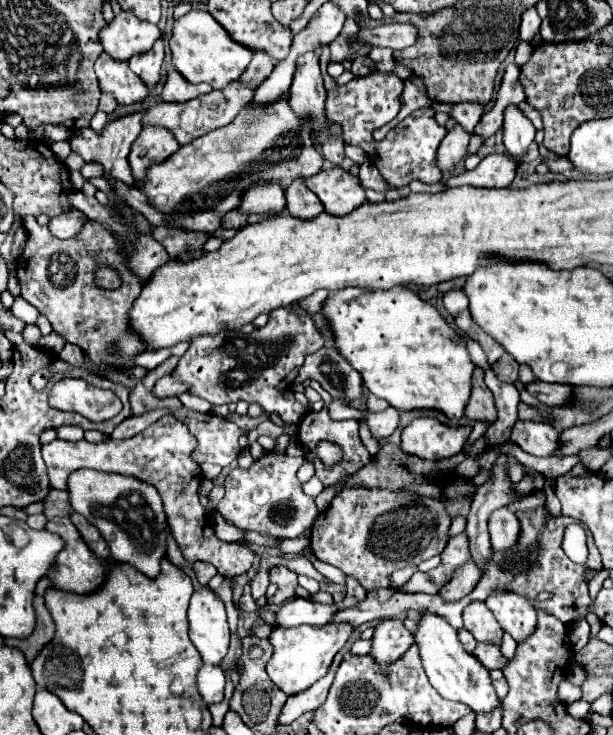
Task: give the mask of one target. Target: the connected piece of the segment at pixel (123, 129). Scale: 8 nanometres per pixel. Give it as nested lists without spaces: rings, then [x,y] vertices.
[[[137,112],[137,114],[123,116],[119,120],[109,122],[103,128],[103,134],[99,134],[99,136],[93,130],[79,130],[79,132],[73,132],[73,136],[69,138],[71,150],[81,154],[85,162],[97,162],[103,166],[103,178],[107,180],[111,190],[115,190],[115,182],[123,182],[125,186],[135,186],[135,180],[131,176],[131,168],[127,162],[127,154],[131,150],[131,144],[135,142],[135,138],[141,132],[141,118],[143,118],[143,112]]]

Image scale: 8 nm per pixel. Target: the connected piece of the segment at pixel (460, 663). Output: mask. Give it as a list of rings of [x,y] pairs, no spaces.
[[[423,614],[419,620],[419,628],[415,632],[415,642],[419,644],[419,652],[421,652],[421,660],[423,660],[427,678],[429,678],[431,686],[443,698],[463,702],[475,714],[491,712],[499,706],[499,698],[495,694],[487,668],[483,668],[483,664],[479,664],[479,660],[475,656],[471,656],[469,652],[463,650],[459,638],[457,638],[457,630],[451,628],[447,624],[447,620],[443,620],[441,616],[435,616],[435,614]]]

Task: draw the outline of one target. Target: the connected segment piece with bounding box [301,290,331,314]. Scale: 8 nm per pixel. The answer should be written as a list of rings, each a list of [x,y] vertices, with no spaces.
[[[319,290],[319,292],[311,294],[309,298],[301,300],[301,302],[303,302],[303,308],[305,308],[309,314],[321,312],[321,308],[323,308],[323,304],[325,304],[325,300],[327,300],[327,296],[329,296],[329,294],[331,294],[331,292],[327,292],[327,290]]]

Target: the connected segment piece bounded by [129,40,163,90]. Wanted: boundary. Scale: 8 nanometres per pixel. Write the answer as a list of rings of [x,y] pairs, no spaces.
[[[157,40],[153,48],[143,56],[133,56],[129,60],[129,68],[143,80],[143,84],[153,90],[161,78],[161,64],[163,64],[163,40]]]

